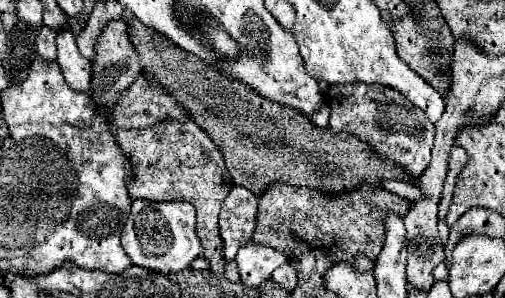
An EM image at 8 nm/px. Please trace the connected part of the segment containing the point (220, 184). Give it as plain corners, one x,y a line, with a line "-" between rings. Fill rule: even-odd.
163,121
147,129
119,129
117,143
131,155
135,181
127,185
133,199
147,201
189,201
197,209
197,233
203,243
203,255
209,259
213,275
225,273
223,239
219,237
219,207
231,189
231,171
225,167
219,147
195,123

